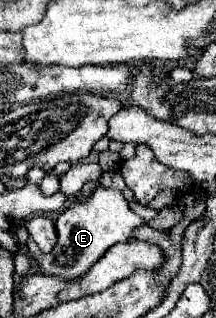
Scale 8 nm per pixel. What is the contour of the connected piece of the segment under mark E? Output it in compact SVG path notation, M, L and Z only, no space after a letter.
M97 187L93 195L81 203L69 205L57 219L57 243L49 253L43 253L31 239L27 241L27 247L31 251L33 263L41 269L43 275L55 275L65 281L77 281L93 263L97 263L103 253L113 247L119 241L127 241L133 229L145 225L145 219L133 213L123 197L121 191L115 189L103 189Z

